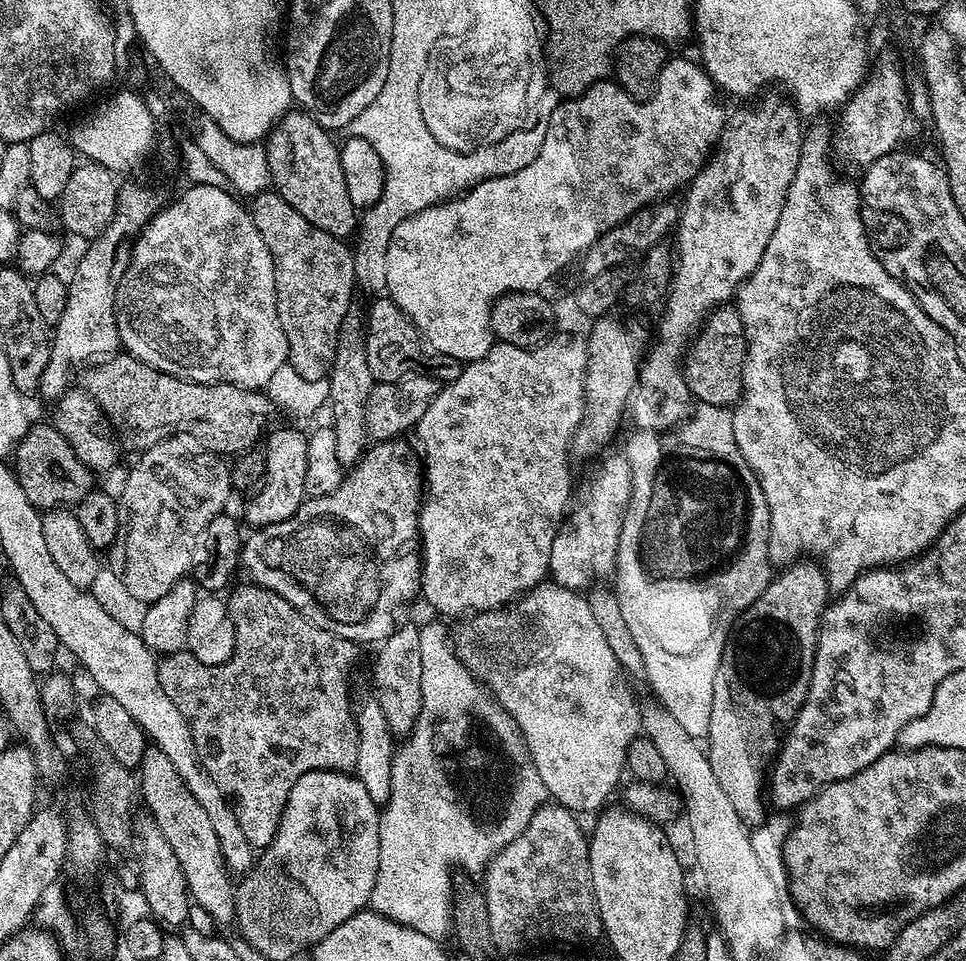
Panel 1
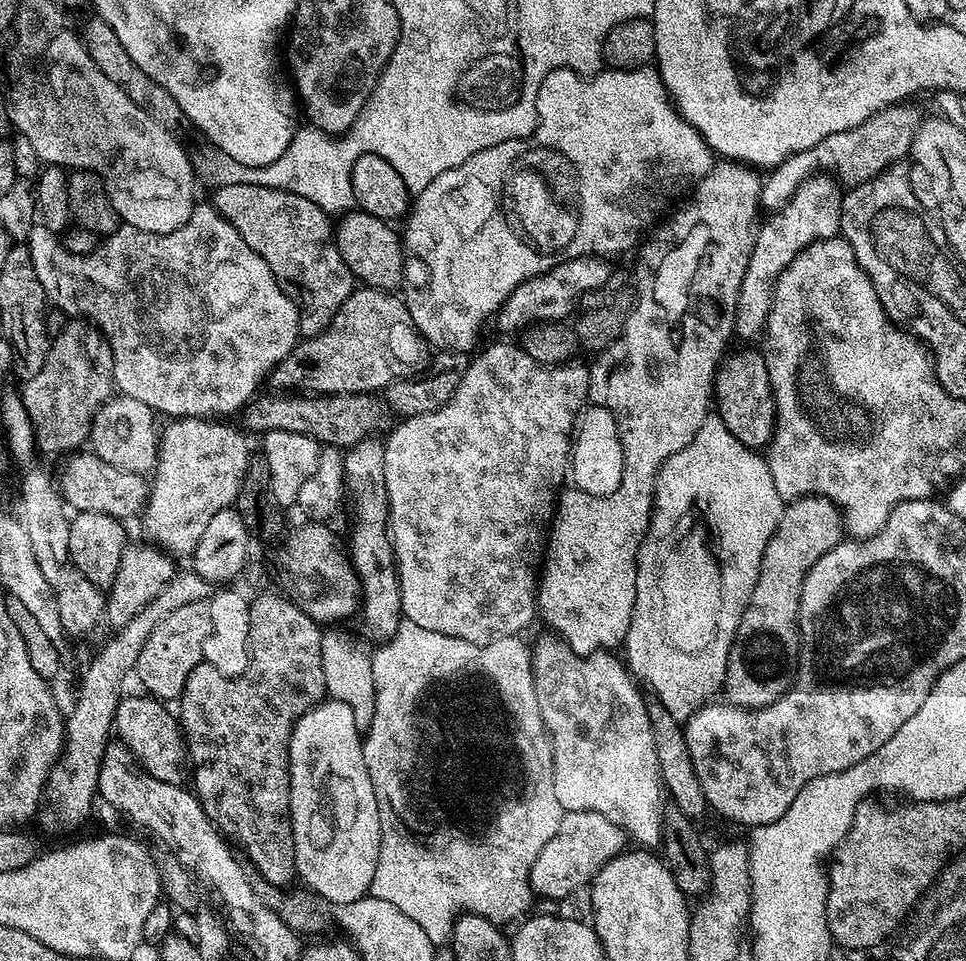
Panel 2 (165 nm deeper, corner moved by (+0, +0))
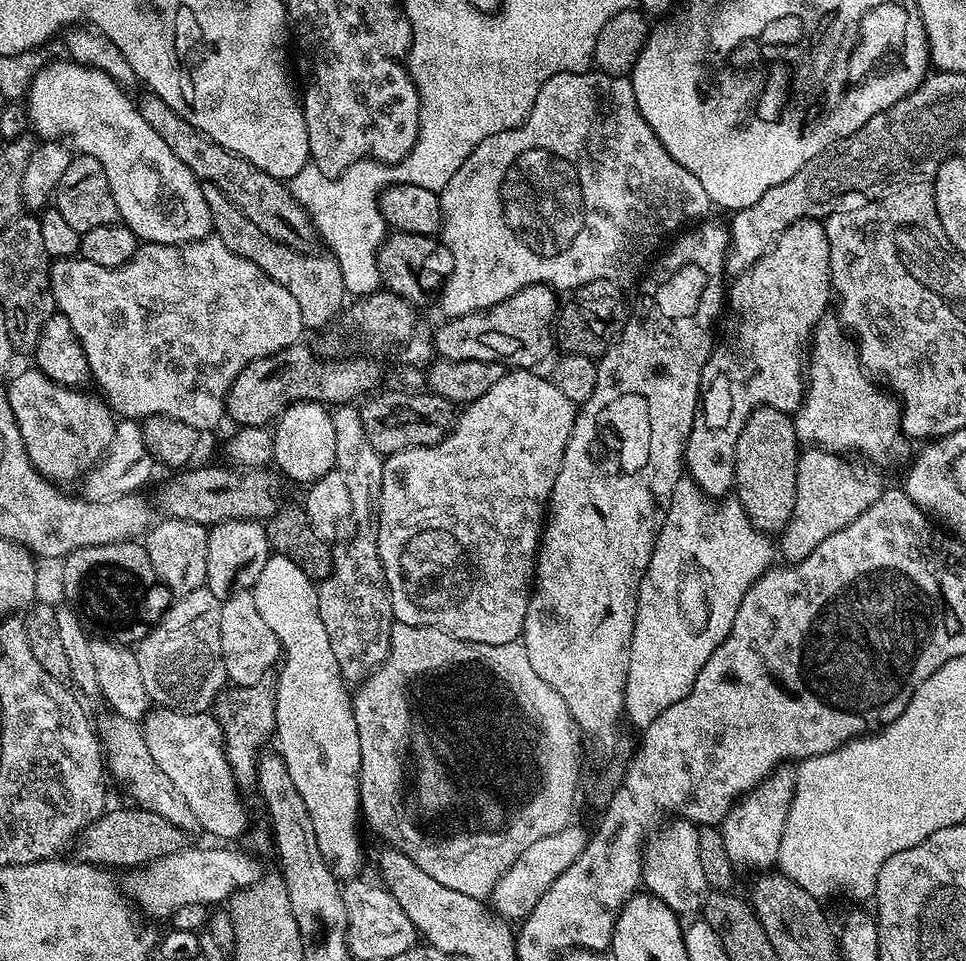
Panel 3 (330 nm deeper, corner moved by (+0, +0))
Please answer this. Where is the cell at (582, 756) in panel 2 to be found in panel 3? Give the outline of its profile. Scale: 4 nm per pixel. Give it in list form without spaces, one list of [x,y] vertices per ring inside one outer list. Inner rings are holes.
[[[673,819],[673,824],[661,827],[647,841],[643,849],[644,878],[643,887],[651,895],[657,896],[670,910],[678,914],[699,913],[704,907],[710,891],[706,877],[702,874],[701,860],[698,859],[698,834],[700,828],[690,820]]]

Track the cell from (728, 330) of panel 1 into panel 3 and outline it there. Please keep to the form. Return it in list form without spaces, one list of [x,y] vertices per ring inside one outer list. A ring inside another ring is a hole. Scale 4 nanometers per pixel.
[[[756,408],[750,414],[750,418],[746,418],[746,426],[742,426],[742,434],[738,434],[734,496],[746,510],[746,514],[757,532],[779,534],[790,522],[794,510],[794,498],[796,497],[797,459],[798,441],[796,439],[795,419],[782,410]]]

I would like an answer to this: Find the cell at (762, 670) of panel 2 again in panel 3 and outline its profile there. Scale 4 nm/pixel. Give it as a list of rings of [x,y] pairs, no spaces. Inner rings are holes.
[[[815,446],[805,447],[799,453],[794,510],[790,522],[778,536],[778,552],[788,559],[785,561],[806,558],[818,542],[826,542],[830,534],[842,530],[842,526],[850,526],[858,514],[870,510],[870,506],[878,502],[882,491],[881,473],[867,463],[851,464],[848,460],[851,459],[847,455]]]

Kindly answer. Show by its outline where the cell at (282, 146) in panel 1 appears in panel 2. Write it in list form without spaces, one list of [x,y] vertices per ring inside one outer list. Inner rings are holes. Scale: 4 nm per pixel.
[[[352,210],[335,225],[336,245],[353,277],[363,287],[377,288],[383,292],[395,293],[404,280],[404,256],[406,249],[402,236],[387,220],[376,220],[370,214]]]

